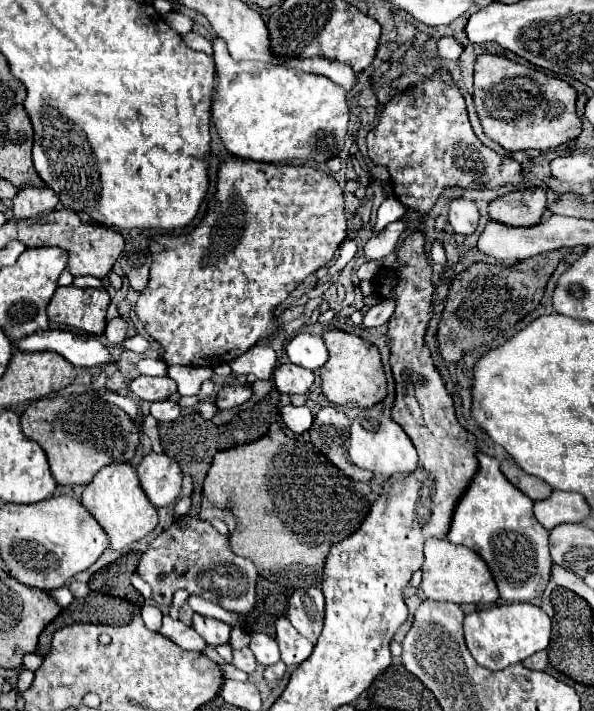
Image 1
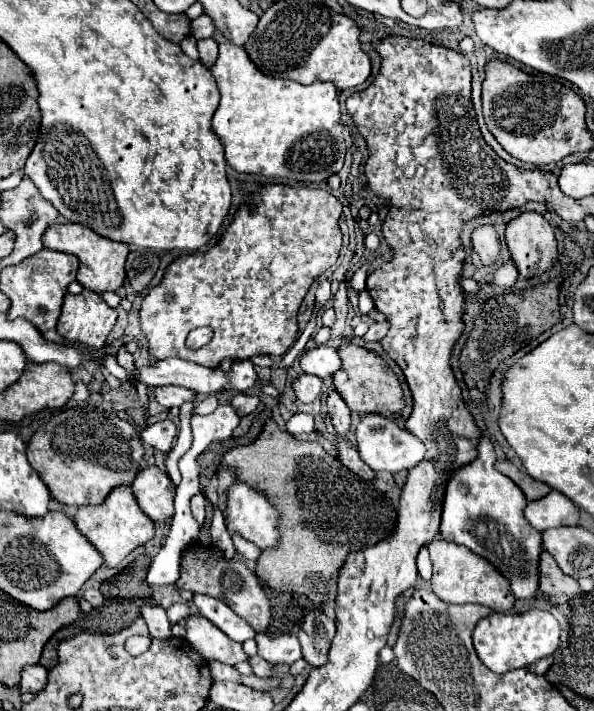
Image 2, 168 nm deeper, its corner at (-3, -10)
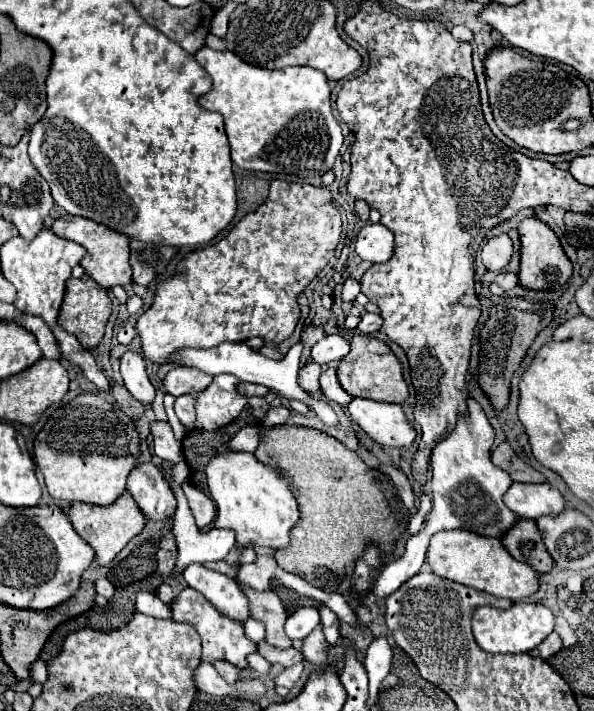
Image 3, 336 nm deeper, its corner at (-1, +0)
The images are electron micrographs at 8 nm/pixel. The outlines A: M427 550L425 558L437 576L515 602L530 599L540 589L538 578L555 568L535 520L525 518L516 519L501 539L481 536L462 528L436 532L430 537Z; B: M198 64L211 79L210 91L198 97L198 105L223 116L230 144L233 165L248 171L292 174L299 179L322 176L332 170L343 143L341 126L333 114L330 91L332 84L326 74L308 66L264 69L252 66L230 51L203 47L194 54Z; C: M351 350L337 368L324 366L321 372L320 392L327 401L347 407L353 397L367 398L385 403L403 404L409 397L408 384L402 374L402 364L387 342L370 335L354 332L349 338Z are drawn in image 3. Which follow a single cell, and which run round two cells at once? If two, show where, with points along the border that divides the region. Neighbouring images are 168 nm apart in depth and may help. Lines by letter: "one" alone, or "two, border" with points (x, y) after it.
A: two, border (501, 539), (501, 544), (509, 553), (519, 561), (524, 561), (530, 565), (540, 575)
B: one
C: two, border (337, 368), (337, 380), (352, 397)

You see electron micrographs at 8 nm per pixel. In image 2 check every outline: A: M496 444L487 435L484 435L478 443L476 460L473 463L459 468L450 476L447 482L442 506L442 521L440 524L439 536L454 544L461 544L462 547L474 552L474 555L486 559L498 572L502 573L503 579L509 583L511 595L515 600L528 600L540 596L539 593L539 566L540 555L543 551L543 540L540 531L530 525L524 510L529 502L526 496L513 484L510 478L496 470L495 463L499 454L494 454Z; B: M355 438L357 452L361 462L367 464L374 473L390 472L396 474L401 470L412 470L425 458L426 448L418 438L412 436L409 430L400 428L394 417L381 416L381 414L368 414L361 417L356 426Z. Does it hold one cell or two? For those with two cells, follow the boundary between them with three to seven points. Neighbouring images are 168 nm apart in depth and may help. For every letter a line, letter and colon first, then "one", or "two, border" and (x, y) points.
A: one
B: one

